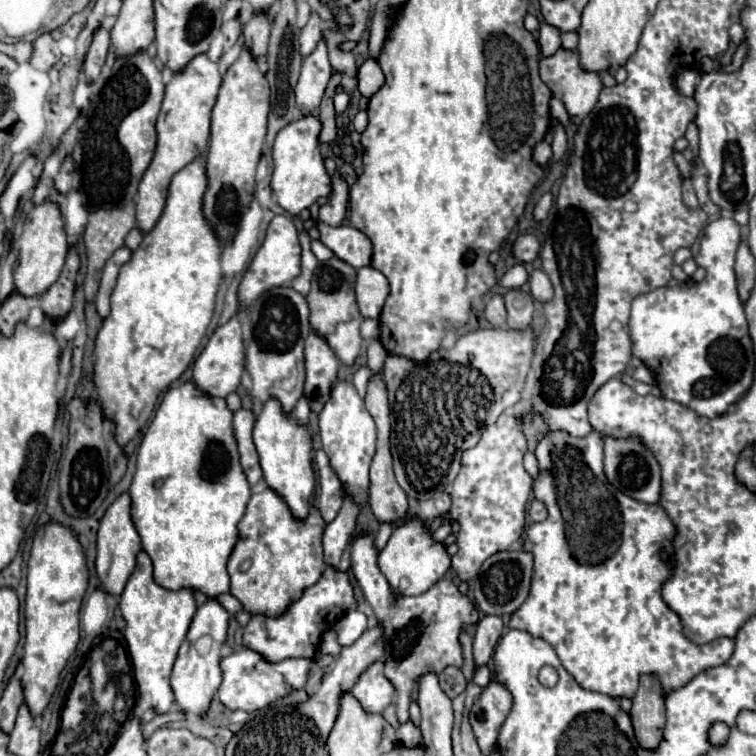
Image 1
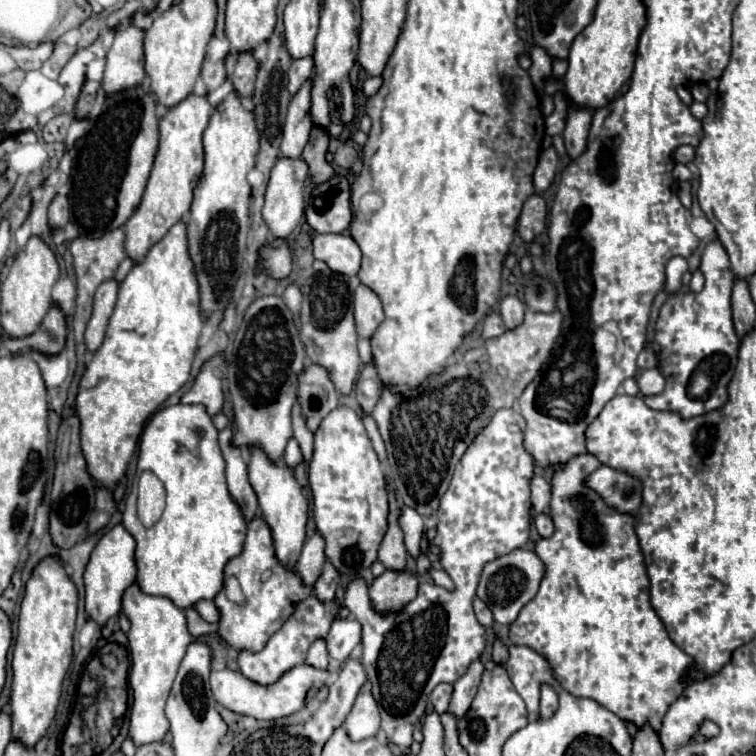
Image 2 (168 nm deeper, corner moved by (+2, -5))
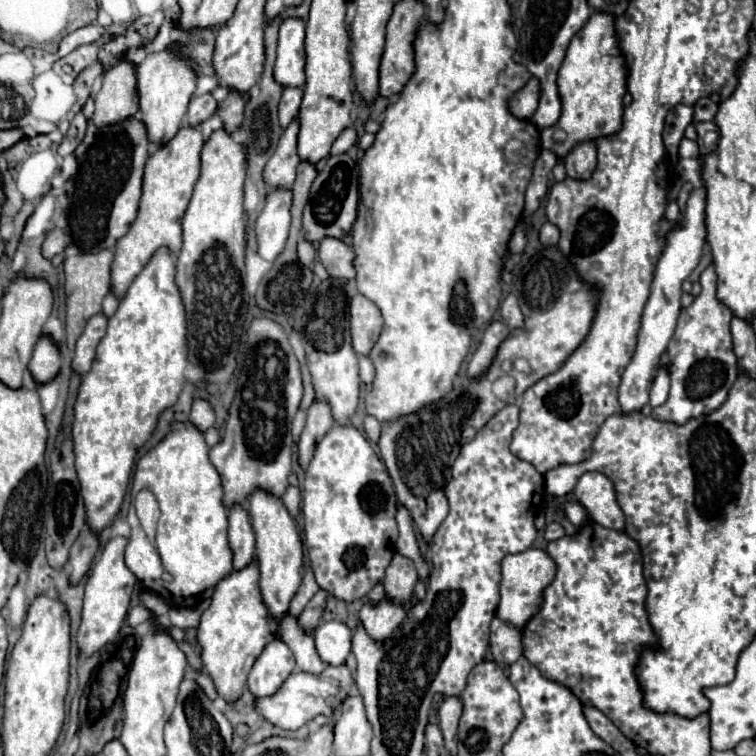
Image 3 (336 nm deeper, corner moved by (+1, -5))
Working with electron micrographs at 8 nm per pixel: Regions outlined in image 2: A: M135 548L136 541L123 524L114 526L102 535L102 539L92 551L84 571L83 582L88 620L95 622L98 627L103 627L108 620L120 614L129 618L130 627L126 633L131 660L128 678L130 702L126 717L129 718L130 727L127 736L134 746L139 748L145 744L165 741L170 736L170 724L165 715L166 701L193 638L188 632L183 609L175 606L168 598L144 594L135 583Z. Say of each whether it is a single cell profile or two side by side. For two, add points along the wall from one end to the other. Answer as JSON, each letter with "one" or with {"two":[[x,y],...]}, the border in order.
{"A":{"two":[[134,583],[122,594],[120,609],[122,613]]}}

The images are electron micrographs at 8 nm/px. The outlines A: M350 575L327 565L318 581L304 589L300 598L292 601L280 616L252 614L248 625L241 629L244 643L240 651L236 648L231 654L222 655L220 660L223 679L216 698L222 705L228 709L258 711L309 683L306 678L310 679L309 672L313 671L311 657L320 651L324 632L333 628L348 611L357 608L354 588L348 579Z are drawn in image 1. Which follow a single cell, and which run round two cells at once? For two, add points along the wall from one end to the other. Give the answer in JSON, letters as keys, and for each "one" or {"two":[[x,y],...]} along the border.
{"A":{"two":[[240,646],[252,648],[271,661],[288,657],[310,659]]}}

